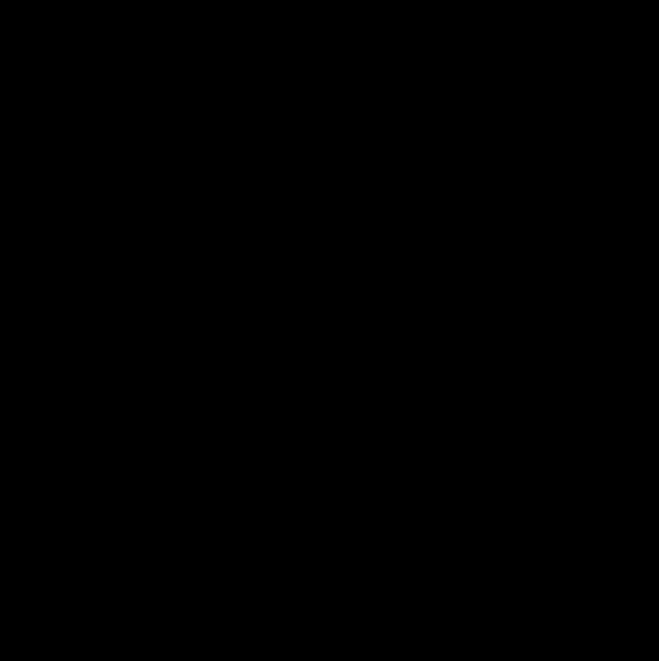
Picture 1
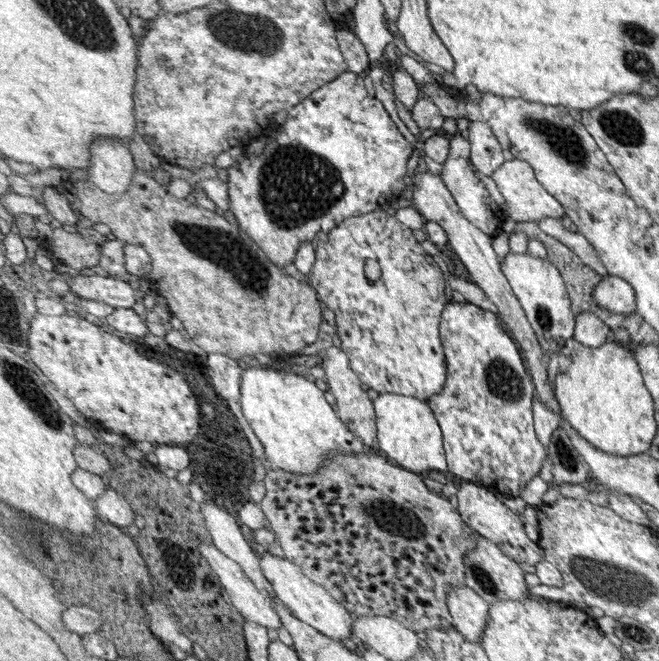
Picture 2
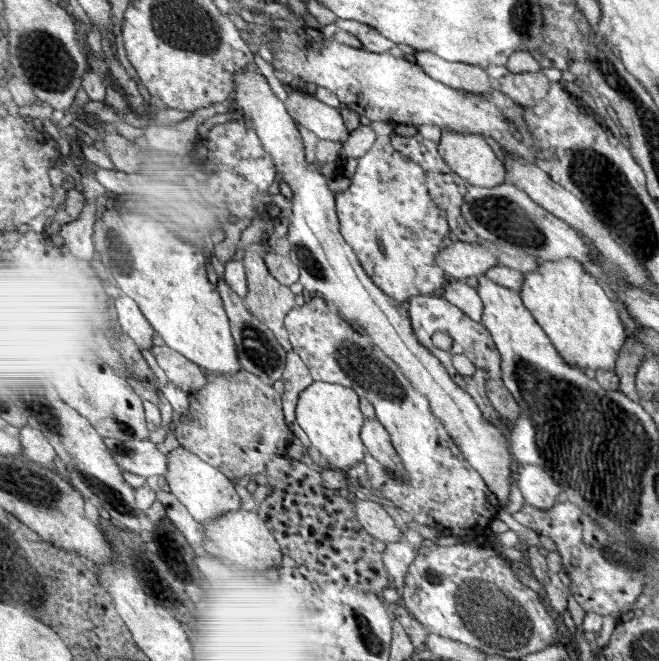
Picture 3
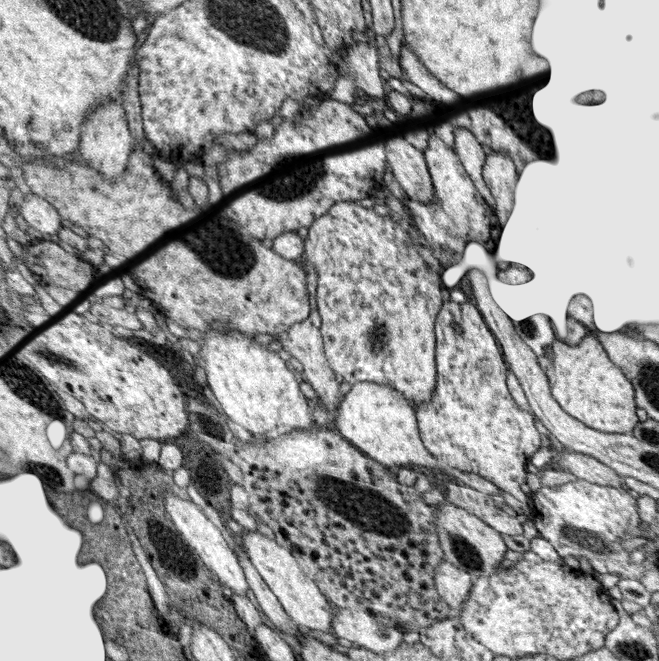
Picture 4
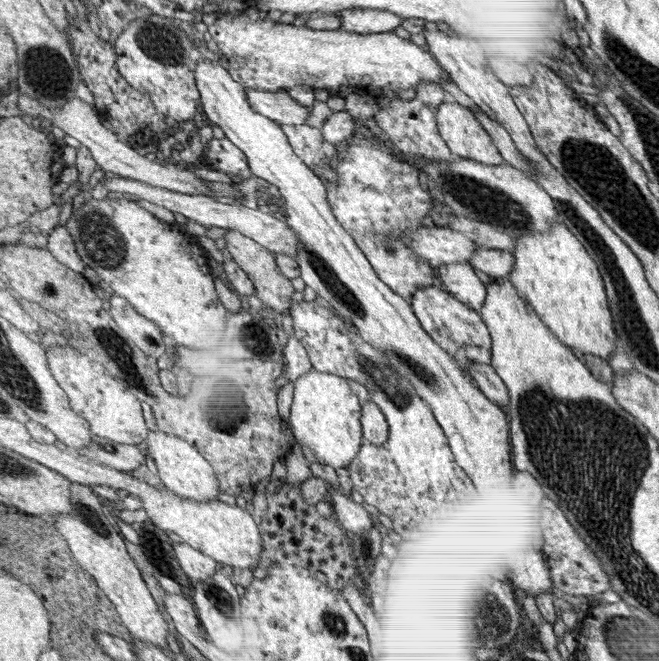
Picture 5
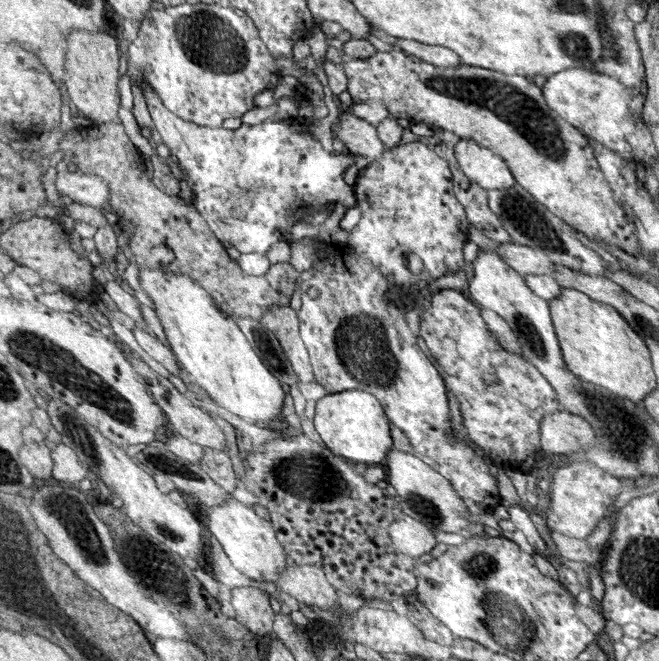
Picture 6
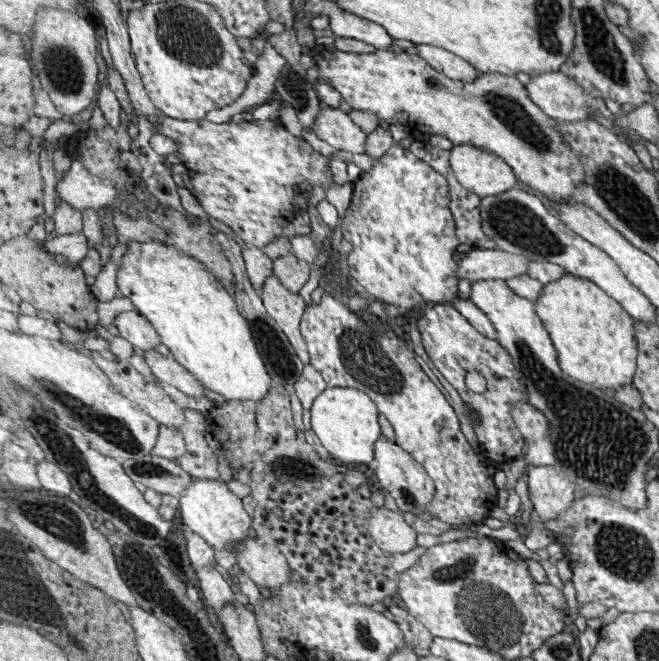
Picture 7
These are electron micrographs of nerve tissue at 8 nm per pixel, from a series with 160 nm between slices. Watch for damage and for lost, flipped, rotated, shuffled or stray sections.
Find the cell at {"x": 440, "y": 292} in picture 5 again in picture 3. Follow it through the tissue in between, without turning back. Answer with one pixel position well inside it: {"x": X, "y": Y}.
{"x": 429, "y": 315}

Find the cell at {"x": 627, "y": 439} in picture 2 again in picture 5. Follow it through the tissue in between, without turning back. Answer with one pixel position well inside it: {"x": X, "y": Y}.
{"x": 554, "y": 271}

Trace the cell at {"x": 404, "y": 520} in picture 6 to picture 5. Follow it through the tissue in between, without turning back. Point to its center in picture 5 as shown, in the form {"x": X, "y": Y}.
{"x": 349, "y": 510}

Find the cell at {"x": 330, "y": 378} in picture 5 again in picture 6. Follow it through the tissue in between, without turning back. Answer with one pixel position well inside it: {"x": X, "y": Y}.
{"x": 353, "y": 423}

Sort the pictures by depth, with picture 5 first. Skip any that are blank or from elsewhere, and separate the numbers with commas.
5, 3, 7, 6, 4, 2

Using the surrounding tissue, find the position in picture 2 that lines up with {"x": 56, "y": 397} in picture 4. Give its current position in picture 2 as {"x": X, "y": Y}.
{"x": 41, "y": 396}

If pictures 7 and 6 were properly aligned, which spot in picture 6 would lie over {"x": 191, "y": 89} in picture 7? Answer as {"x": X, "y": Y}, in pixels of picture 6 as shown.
{"x": 201, "y": 93}

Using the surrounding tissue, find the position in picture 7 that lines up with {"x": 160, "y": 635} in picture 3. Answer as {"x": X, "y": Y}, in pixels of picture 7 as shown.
{"x": 147, "y": 637}

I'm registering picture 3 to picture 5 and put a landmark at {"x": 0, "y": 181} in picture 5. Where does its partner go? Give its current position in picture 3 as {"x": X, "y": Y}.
{"x": 1, "y": 172}

